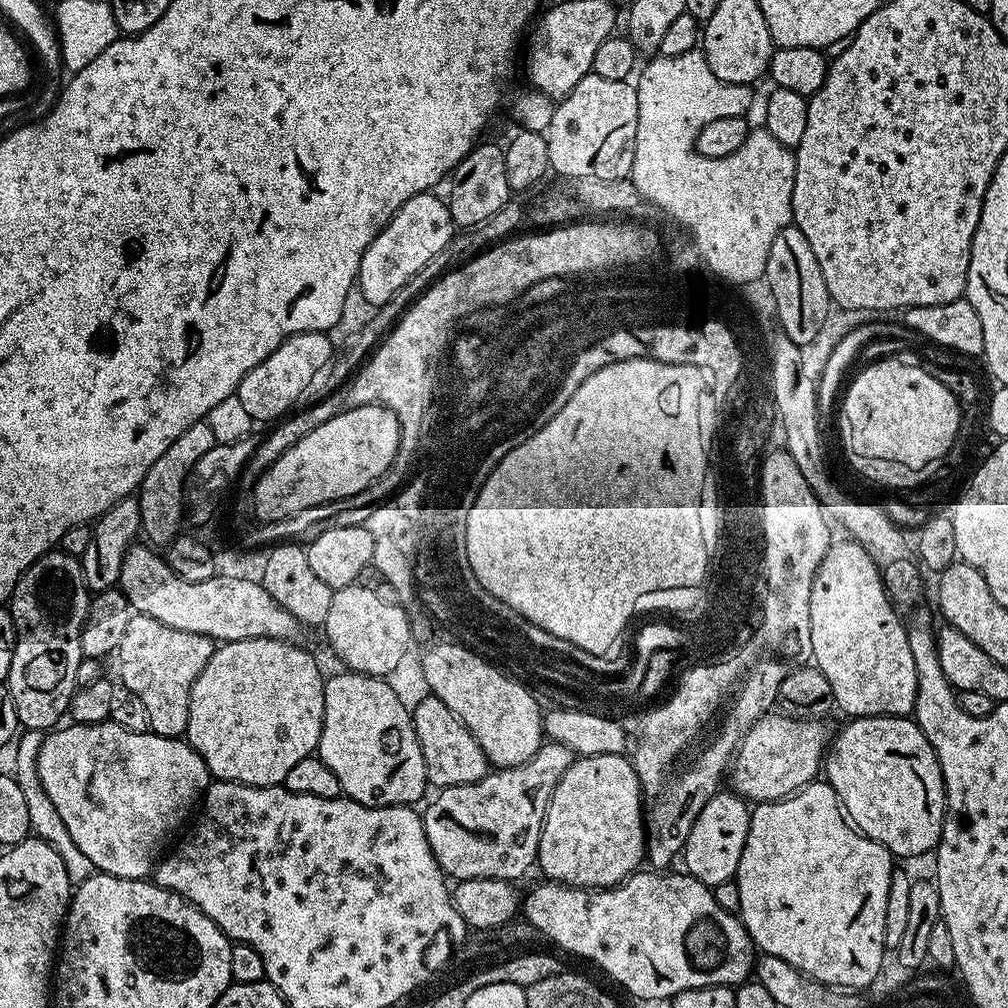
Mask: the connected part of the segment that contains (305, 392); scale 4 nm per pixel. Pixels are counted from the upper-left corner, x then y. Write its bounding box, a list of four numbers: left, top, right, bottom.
[234,332,334,421]

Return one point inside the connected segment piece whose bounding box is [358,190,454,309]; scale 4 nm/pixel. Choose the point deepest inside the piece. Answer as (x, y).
(421, 228)

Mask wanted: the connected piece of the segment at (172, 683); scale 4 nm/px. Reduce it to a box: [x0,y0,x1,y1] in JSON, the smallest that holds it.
[118,614,214,737]

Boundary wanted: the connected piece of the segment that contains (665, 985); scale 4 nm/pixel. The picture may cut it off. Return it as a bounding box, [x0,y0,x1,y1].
[522,870,754,1001]

